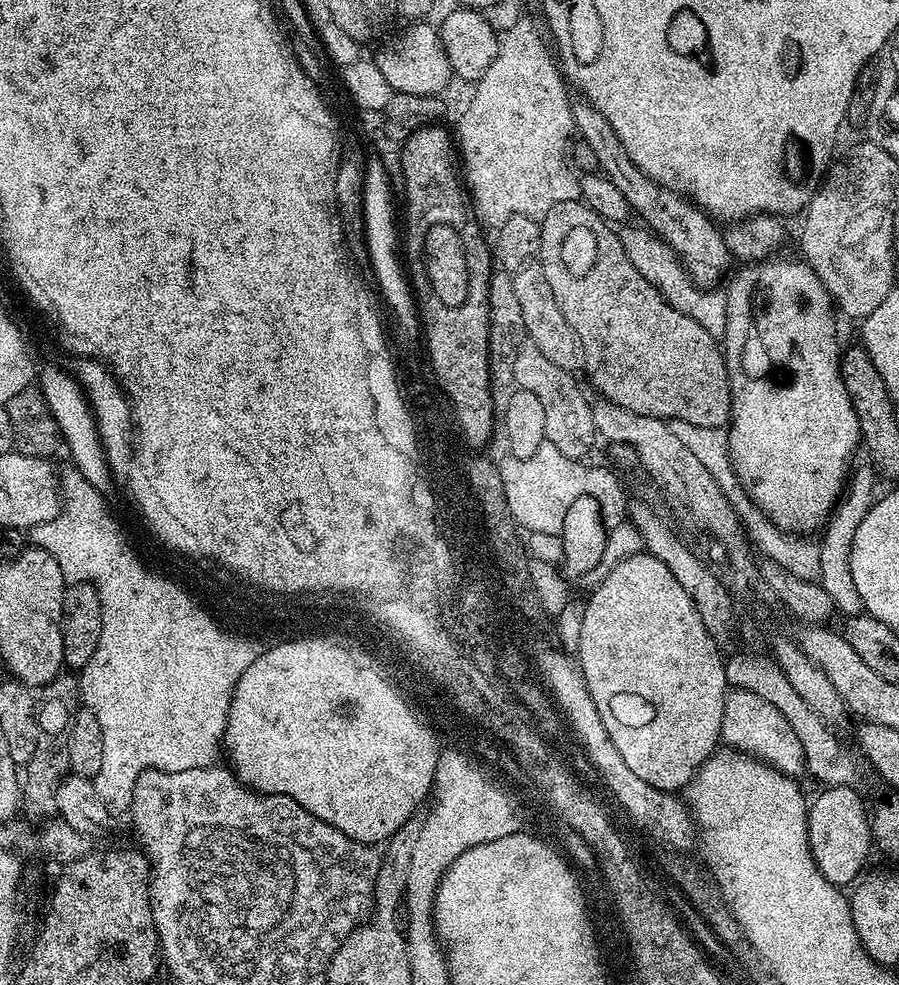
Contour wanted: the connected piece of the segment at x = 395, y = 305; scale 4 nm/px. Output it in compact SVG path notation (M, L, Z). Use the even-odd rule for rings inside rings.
M377 153L368 161L366 208L363 213L363 239L368 253L375 260L374 271L377 275L376 284L386 301L391 315L404 324L419 323L420 316L414 304L410 286L404 276L396 254L396 214L394 212L395 195L392 191L390 178L384 164L384 158Z

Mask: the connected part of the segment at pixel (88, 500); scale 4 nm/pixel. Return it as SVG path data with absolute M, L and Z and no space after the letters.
M68 466L65 472L59 473L59 477L62 497L60 513L50 522L38 524L31 529L30 540L35 547L49 552L54 558L54 562L58 562L58 566L62 566L64 573L76 572L75 579L77 581L93 584L98 590L98 598L102 606L102 638L98 638L98 650L94 650L94 658L90 658L90 662L79 673L78 696L83 707L90 709L94 718L98 718L98 726L102 726L104 731L102 734L102 766L98 766L94 783L98 790L98 798L102 800L105 807L116 813L122 811L123 808L125 811L131 805L134 782L149 768L160 768L163 772L177 772L178 770L211 768L217 763L216 755L219 752L221 755L224 733L228 731L228 711L236 683L238 678L242 678L246 666L250 666L250 662L254 662L254 658L250 656L250 649L246 646L235 647L229 640L223 640L216 633L216 628L208 625L208 620L203 620L200 617L200 612L193 610L192 604L186 603L184 596L179 596L176 593L176 588L162 586L161 580L145 578L144 572L138 570L137 564L128 564L128 558L120 556L120 540L112 540L112 523L106 522L106 517L104 517L104 509L110 506L109 501L98 490L94 490L94 486L90 486L90 482L86 482L86 478L77 468Z

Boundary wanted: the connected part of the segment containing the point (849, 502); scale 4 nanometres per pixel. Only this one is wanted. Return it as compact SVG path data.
M869 463L856 467L851 471L847 486L841 497L837 501L832 514L825 524L819 539L819 583L823 586L830 598L835 602L837 611L843 615L858 616L863 613L864 603L858 595L858 588L854 584L853 574L850 573L850 550L853 548L853 536L857 533L857 526L862 518L869 512L872 507L876 493L874 488L878 481L878 474Z

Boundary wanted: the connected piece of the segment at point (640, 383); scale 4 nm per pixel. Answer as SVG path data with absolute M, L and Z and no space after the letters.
M579 199L557 200L556 205L548 209L548 213L540 220L542 246L538 263L544 269L546 279L550 281L550 290L554 290L558 310L562 310L562 314L566 314L566 322L570 322L570 330L574 330L574 334L578 334L578 342L582 342L583 371L588 372L589 382L600 391L599 395L603 399L614 402L614 406L622 406L622 410L634 410L634 414L646 414L669 422L681 420L682 423L693 424L696 428L723 429L729 423L732 415L732 395L728 381L728 367L717 337L706 334L706 330L702 330L702 326L698 326L698 322L694 322L694 318L686 318L686 314L682 314L682 310L674 310L674 306L670 306L670 302L666 302L664 295L650 282L646 282L646 278L642 278L642 274L638 274L638 270L634 270L634 262L630 262L628 251L624 249L623 239L619 235L616 237L616 232L612 228L615 227L609 221L603 220L594 209Z

